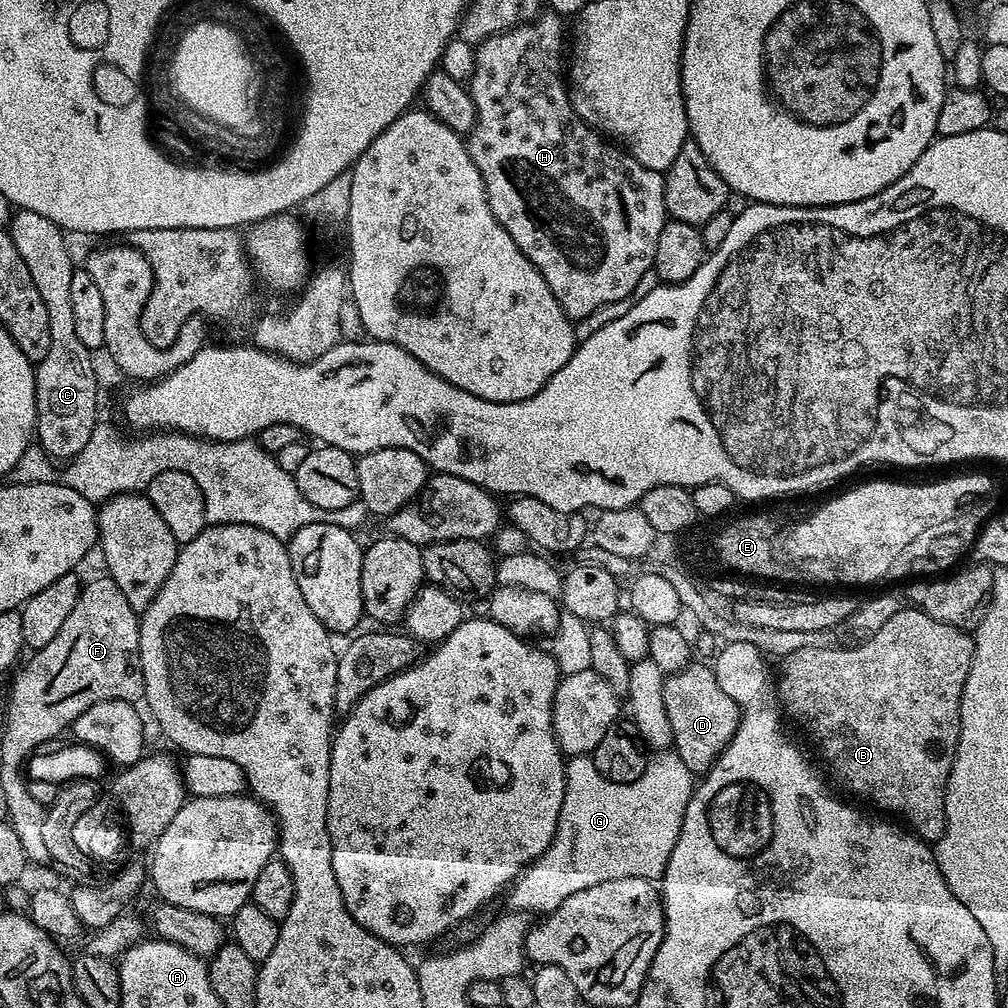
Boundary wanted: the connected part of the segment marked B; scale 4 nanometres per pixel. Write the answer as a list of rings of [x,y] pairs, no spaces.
[[[901,607],[900,611],[883,624],[878,631],[871,633],[867,637],[865,644],[860,644],[857,648],[838,648],[831,646],[822,649],[802,649],[797,653],[790,653],[783,657],[784,664],[778,668],[778,692],[782,697],[782,708],[792,720],[797,720],[804,727],[806,735],[812,739],[812,744],[816,747],[818,755],[824,759],[823,767],[828,767],[827,775],[837,780],[848,792],[853,792],[856,796],[861,796],[864,800],[869,800],[876,808],[881,808],[884,812],[893,812],[911,831],[915,832],[921,840],[935,842],[944,836],[944,823],[946,822],[946,786],[948,785],[948,775],[954,762],[954,754],[958,746],[960,737],[960,703],[962,702],[962,690],[966,682],[966,674],[970,674],[970,666],[974,662],[974,650],[976,641],[963,628],[946,626],[946,622],[938,622],[930,618],[919,607]]]

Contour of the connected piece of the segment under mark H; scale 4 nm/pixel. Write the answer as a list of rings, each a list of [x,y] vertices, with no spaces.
[[[551,10],[541,11],[535,20],[511,28],[508,32],[499,32],[497,36],[486,38],[475,45],[476,66],[466,87],[472,95],[476,107],[476,125],[467,133],[466,143],[470,158],[474,158],[474,166],[478,166],[478,174],[482,174],[486,186],[486,198],[494,218],[498,218],[500,225],[514,238],[518,250],[534,262],[534,266],[546,278],[546,286],[558,298],[562,310],[571,320],[578,321],[586,318],[586,314],[594,314],[598,306],[606,306],[610,302],[629,299],[642,279],[642,274],[653,271],[654,250],[658,250],[658,234],[662,234],[662,226],[666,219],[664,210],[664,178],[661,173],[642,166],[642,162],[635,160],[629,152],[615,143],[609,142],[596,129],[590,127],[574,110],[572,99],[568,97],[566,83],[566,64],[560,61],[560,51],[566,48],[566,28],[559,15]]]

